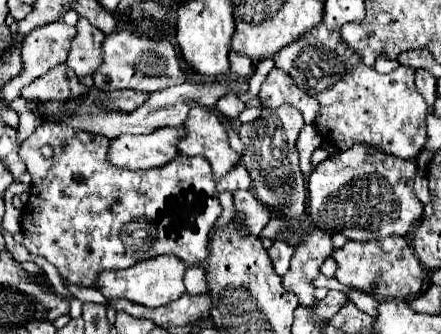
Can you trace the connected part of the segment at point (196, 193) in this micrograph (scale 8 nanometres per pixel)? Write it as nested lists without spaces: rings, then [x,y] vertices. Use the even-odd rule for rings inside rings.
[[[42,124],[28,140],[20,144],[20,160],[32,176],[32,190],[28,206],[22,216],[24,248],[32,256],[42,256],[54,264],[62,278],[74,284],[92,284],[100,270],[130,268],[140,260],[148,260],[160,254],[172,254],[186,266],[198,266],[210,256],[210,232],[218,220],[222,206],[218,202],[216,180],[210,164],[204,158],[178,156],[170,164],[154,170],[124,170],[106,160],[106,148],[110,140],[104,136],[92,136],[68,126]],[[50,144],[54,148],[52,158],[44,158],[40,148]]]

